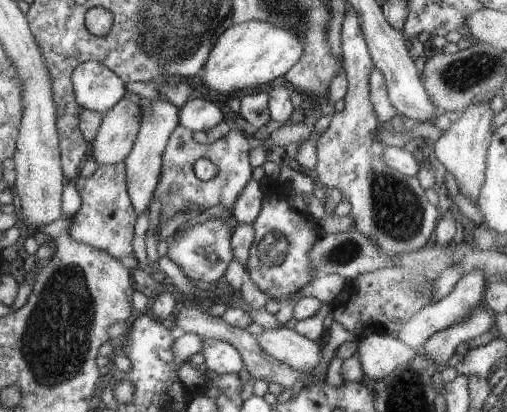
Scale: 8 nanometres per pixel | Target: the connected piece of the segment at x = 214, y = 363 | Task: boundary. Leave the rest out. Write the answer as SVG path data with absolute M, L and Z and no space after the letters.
M203 338L201 353L204 357L204 362L201 367L204 370L214 371L219 375L226 373L237 373L243 366L243 360L241 359L240 353L231 344L222 341Z

